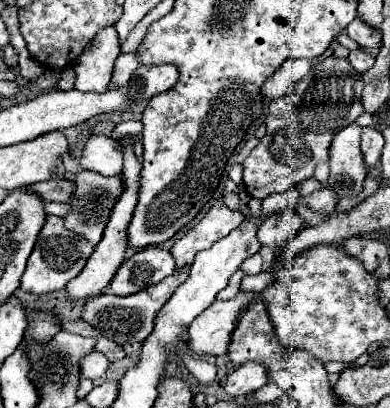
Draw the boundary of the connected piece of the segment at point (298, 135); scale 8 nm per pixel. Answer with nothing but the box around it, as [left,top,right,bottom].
[243,57,363,199]

